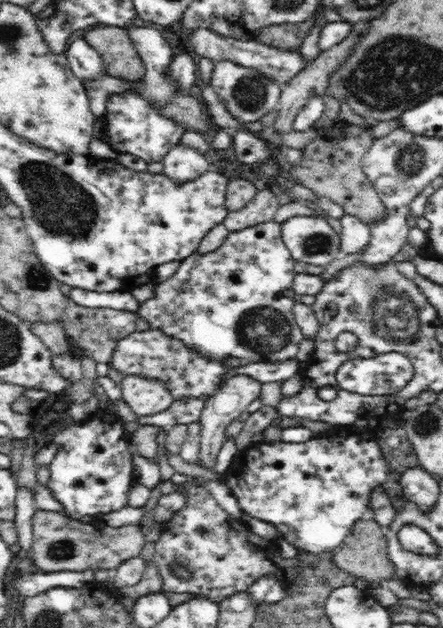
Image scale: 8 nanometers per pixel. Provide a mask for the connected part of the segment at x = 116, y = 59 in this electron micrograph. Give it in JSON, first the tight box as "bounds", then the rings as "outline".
{"bounds":[83,27,145,82],"outline":[[[94,27],[83,34],[83,39],[98,53],[105,65],[105,74],[114,81],[139,82],[145,67],[136,52],[127,28]]]}

